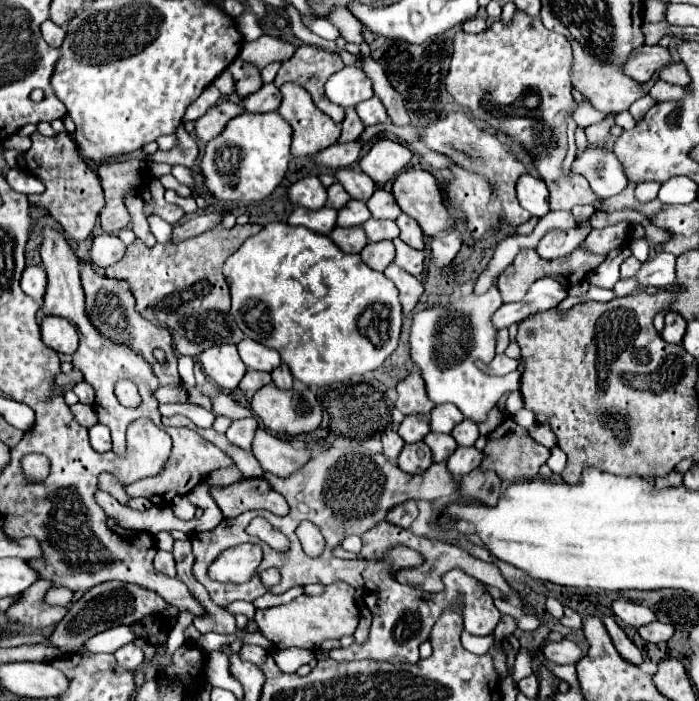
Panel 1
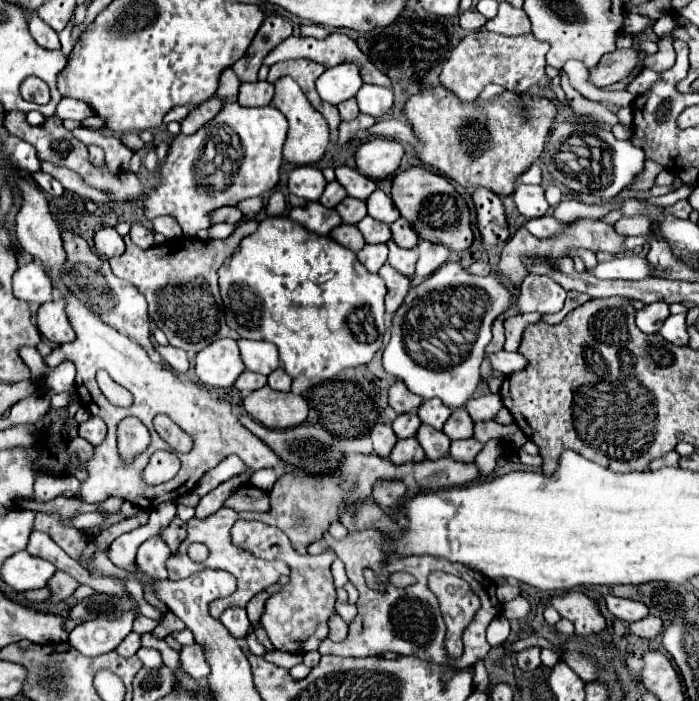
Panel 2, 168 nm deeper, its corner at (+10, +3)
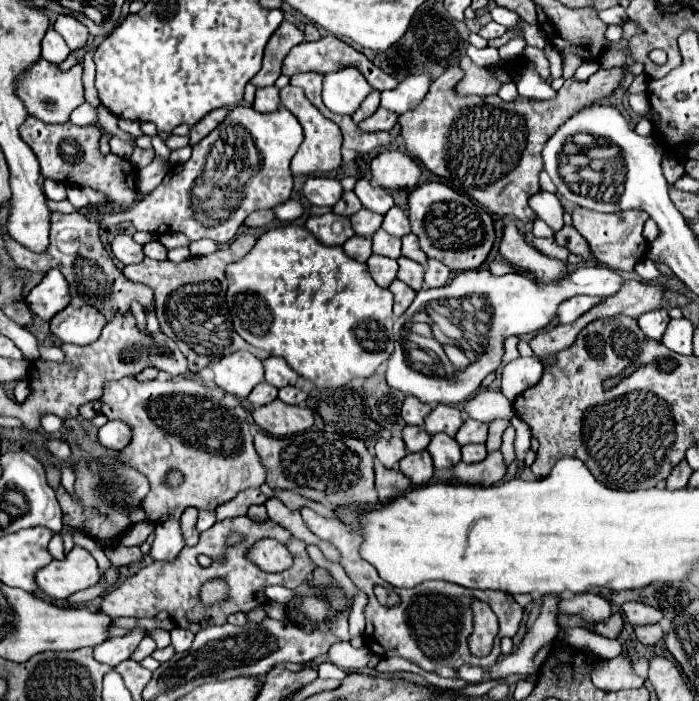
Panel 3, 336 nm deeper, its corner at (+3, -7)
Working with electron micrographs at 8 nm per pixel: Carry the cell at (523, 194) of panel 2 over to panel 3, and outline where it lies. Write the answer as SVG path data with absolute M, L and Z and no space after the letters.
M538 192L538 194L530 196L528 204L536 212L536 216L540 220L544 220L554 232L558 232L564 226L562 204L560 204L556 194L552 194L552 192Z

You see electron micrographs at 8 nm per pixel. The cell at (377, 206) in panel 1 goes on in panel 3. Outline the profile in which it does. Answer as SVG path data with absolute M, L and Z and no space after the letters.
M398 206L390 208L386 214L384 214L384 224L382 228L392 234L392 236L406 236L410 232L410 222L408 222L408 214L404 210L400 210Z

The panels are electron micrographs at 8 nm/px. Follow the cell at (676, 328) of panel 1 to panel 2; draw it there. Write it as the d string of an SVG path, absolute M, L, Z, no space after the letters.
M653 302L637 312L637 326L645 334L655 334L659 332L661 322L665 322L667 316L669 316L669 306L665 302Z

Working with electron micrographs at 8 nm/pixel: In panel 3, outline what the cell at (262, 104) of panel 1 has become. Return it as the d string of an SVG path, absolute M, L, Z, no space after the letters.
M268 86L268 88L256 90L256 100L254 100L252 106L254 106L258 112L274 112L276 108L280 108L278 88Z

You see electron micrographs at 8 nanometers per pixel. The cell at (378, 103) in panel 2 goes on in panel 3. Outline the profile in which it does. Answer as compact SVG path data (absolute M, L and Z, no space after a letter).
M426 74L408 76L394 90L386 90L380 94L380 106L400 116L420 104L424 94L428 92L428 86L430 86L430 78Z

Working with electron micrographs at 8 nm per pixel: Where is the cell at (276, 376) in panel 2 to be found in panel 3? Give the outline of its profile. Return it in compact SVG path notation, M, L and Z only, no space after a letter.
M284 386L284 388L280 388L278 398L286 404L302 404L306 400L306 392L302 392L296 386Z

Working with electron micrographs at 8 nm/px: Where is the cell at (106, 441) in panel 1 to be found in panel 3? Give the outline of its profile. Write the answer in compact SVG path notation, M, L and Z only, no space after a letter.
M110 420L98 430L98 442L108 450L122 450L130 442L130 428L120 420Z

